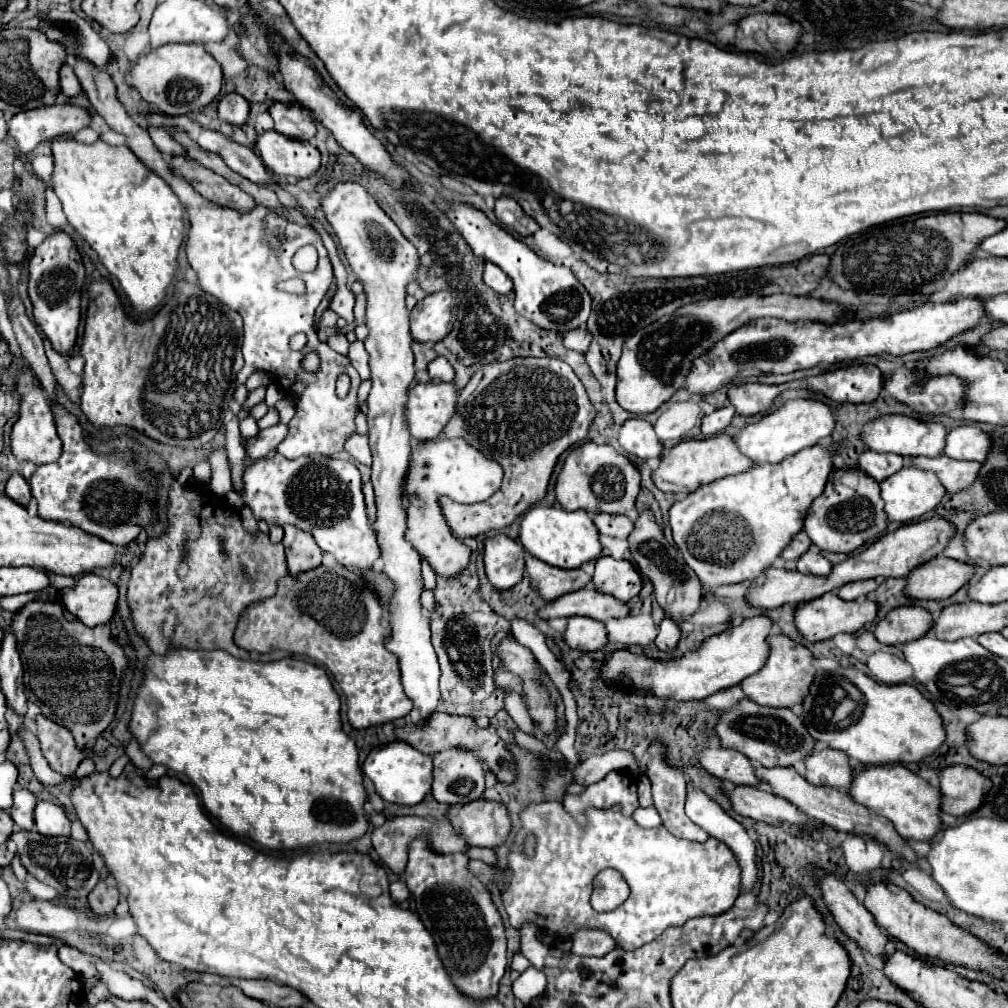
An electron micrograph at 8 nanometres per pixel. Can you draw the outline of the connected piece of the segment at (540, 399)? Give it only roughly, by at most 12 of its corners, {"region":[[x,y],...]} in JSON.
{"region":[[561,359],[483,365],[445,437],[505,469],[453,533],[501,531],[547,495],[597,411]]}

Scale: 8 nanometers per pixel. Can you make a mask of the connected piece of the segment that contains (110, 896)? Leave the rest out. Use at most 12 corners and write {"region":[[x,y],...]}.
{"region":[[99,881],[89,893],[89,909],[101,917],[111,915],[119,891]]}

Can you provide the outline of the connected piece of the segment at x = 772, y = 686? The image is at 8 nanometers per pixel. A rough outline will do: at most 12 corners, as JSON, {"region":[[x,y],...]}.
{"region":[[771,635],[765,667],[741,683],[759,705],[793,707],[809,695],[815,657]]}

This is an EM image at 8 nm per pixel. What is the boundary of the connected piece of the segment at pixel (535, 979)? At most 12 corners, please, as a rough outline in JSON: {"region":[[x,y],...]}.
{"region":[[529,967],[513,981],[513,995],[529,1005],[547,985],[539,969]]}

